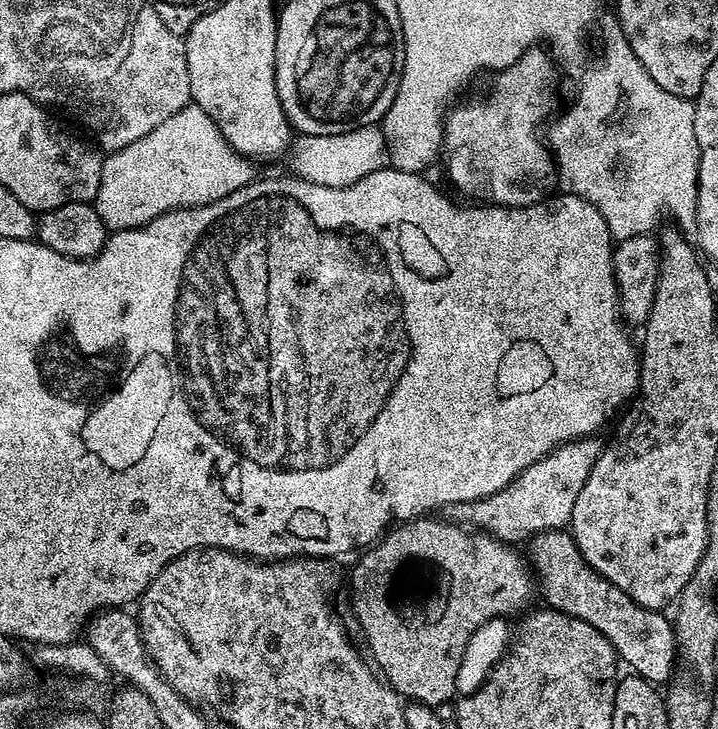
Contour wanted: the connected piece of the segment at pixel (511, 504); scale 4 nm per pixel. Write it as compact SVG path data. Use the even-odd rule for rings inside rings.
M581 438L560 444L553 452L547 452L541 460L534 462L534 466L522 470L522 474L502 486L502 490L486 498L449 504L447 519L487 532L513 546L519 545L519 540L527 542L541 532L567 529L572 522L574 502L578 502L578 493L582 491L582 486L586 486L586 478L590 478L590 470L600 456L601 447L601 441L596 441L596 438Z

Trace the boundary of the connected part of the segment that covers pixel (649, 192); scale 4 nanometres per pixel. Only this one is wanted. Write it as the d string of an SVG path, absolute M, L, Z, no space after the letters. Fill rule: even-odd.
M612 26L604 32L604 53L600 56L600 65L592 68L580 80L580 89L576 92L576 101L547 125L546 143L552 149L552 155L556 161L556 175L561 189L569 196L580 196L586 202L590 202L606 218L608 229L613 241L619 242L630 238L633 234L648 234L653 231L652 227L660 220L663 212L669 212L676 216L675 223L686 227L686 235L689 241L695 242L698 238L698 222L696 221L696 199L698 198L698 172L696 165L700 151L698 150L698 138L694 138L694 110L695 103L686 98L678 98L678 94L666 94L666 90L656 87L656 83L649 80L646 74L646 66L638 62L638 58L632 55L626 38L620 33L619 27Z

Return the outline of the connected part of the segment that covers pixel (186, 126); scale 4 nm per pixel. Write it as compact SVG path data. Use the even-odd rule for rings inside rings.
M189 103L187 108L178 110L178 114L170 114L166 122L154 126L150 134L138 138L138 142L130 142L130 146L122 146L117 152L109 152L103 157L100 185L94 201L96 213L102 218L104 227L112 232L130 230L176 208L201 208L204 204L218 202L218 198L226 198L226 194L234 194L234 190L242 190L242 186L257 179L256 168L247 156L232 149L218 126L214 126L198 105Z

